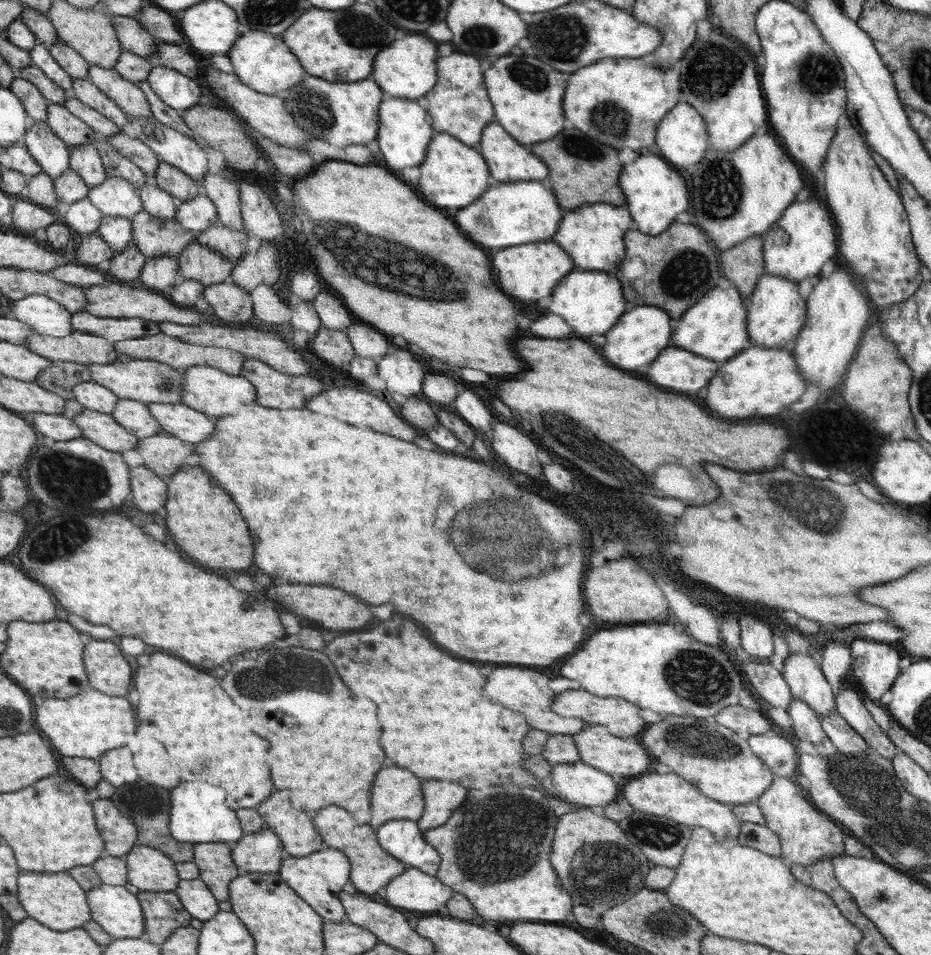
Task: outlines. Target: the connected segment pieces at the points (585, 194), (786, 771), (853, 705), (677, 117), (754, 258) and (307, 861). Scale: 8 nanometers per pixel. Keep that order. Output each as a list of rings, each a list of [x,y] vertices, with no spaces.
[[[569,121],[560,134],[550,140],[532,144],[530,151],[535,153],[548,168],[552,168],[550,186],[556,192],[562,208],[580,208],[582,204],[627,204],[624,190],[620,189],[619,176],[623,172],[623,164],[618,159],[619,150],[600,141],[588,138],[580,130],[576,130]]]
[[[777,734],[749,736],[747,744],[778,777],[797,778],[799,753],[796,744]]]
[[[842,686],[842,691],[836,693],[836,710],[874,751],[884,758],[893,758],[899,749],[890,741],[886,732],[874,721],[872,715],[865,708],[862,696],[852,688]]]
[[[683,100],[667,112],[656,131],[658,155],[678,168],[699,163],[710,148],[707,140],[703,115]]]
[[[761,235],[751,236],[720,254],[720,266],[727,283],[738,288],[746,301],[766,274],[764,263]]]
[[[327,847],[308,856],[285,858],[278,873],[302,900],[306,900],[323,917],[324,921],[338,923],[344,921],[346,916],[346,909],[339,895],[342,886],[348,882],[348,872],[351,872],[351,861],[346,853]]]

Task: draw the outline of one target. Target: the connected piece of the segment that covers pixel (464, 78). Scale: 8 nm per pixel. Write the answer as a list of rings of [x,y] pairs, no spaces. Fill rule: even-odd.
[[[451,52],[449,56],[442,56],[436,62],[439,80],[426,94],[427,113],[432,117],[432,128],[437,132],[451,134],[466,145],[478,146],[484,127],[495,120],[494,104],[491,103],[482,78],[480,60],[468,54]]]

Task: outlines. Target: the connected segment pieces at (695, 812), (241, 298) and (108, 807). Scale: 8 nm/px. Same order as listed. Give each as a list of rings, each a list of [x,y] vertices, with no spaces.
[[[652,772],[627,778],[621,794],[634,811],[662,816],[689,827],[707,828],[721,843],[727,838],[736,838],[739,835],[741,821],[735,816],[731,805],[708,798],[695,784],[676,773]]]
[[[231,279],[205,286],[202,297],[210,305],[214,316],[220,318],[226,326],[248,322],[253,316],[253,303],[251,293],[240,288]]]
[[[96,799],[96,820],[100,820],[100,832],[104,832],[105,853],[114,857],[124,857],[138,844],[139,831],[135,820],[120,813],[115,802],[110,799]]]

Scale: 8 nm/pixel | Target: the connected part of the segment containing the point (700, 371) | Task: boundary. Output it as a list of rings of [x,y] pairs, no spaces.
[[[664,348],[646,378],[662,388],[674,388],[674,394],[696,394],[718,372],[721,363],[686,352],[682,348]]]

